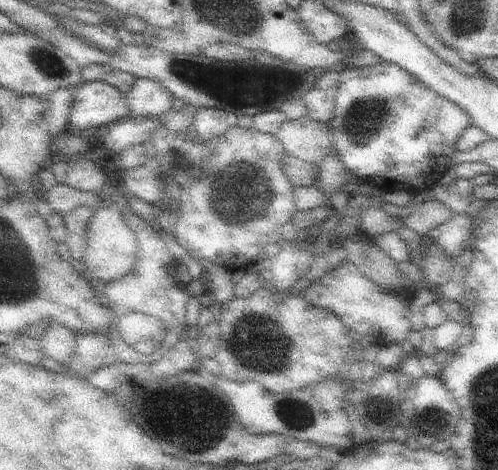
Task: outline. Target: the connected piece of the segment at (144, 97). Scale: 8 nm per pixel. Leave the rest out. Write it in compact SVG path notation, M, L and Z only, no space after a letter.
M136 78L126 98L132 115L141 117L161 117L175 103L175 98L159 81L149 78Z

